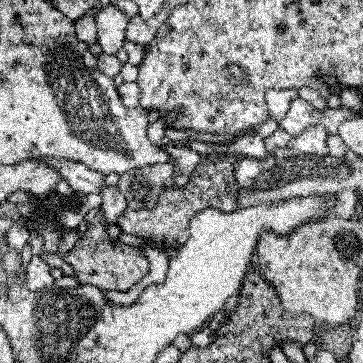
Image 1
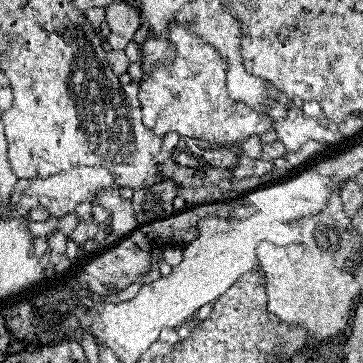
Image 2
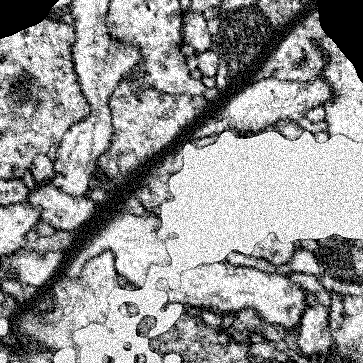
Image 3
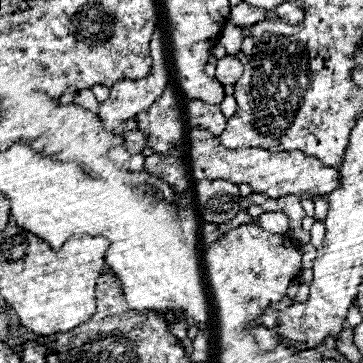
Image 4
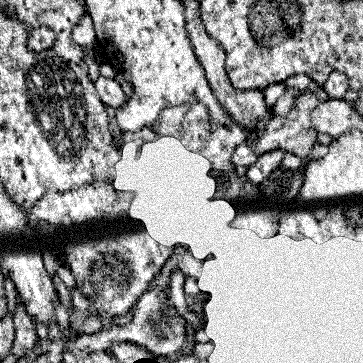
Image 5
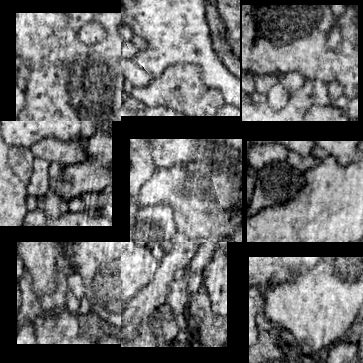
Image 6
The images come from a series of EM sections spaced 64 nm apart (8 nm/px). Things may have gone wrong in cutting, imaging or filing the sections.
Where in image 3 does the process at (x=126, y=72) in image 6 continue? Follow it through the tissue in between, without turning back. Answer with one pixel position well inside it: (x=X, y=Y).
(x=208, y=63)

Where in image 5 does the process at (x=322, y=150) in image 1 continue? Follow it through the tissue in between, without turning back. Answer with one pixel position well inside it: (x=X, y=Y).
(x=295, y=132)

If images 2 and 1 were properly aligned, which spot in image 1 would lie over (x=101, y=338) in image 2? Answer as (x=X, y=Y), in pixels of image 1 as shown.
(x=112, y=350)

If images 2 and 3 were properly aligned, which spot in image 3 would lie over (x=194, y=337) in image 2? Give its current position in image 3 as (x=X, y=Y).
(x=214, y=329)

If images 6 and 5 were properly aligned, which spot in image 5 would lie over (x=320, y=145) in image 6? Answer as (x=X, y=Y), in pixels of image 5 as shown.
(x=316, y=132)

